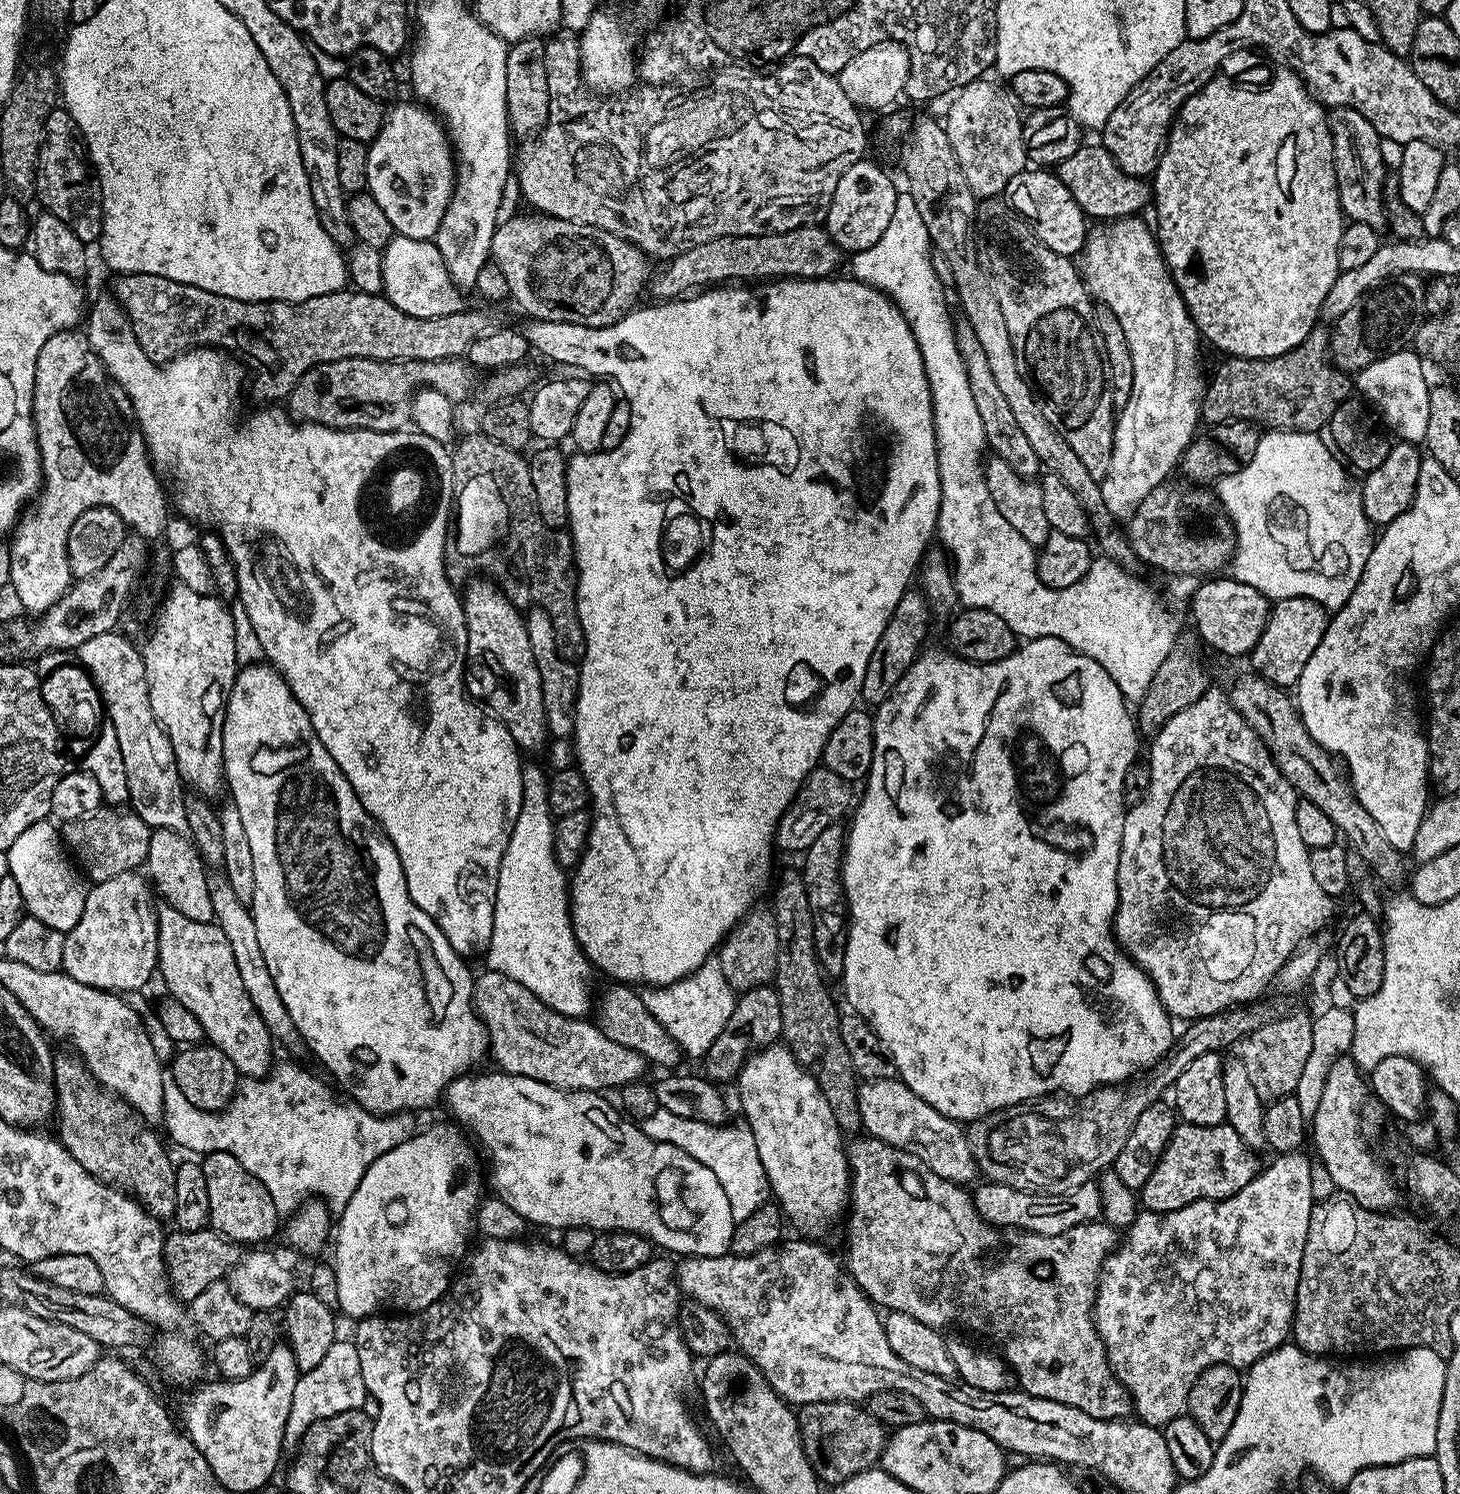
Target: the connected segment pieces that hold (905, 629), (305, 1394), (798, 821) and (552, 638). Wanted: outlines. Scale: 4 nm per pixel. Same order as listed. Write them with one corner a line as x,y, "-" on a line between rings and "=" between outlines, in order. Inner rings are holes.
920,590
905,592
898,606
894,606
894,614
890,622
886,622
886,630
882,630
882,638
878,638
874,654
870,654
870,662
866,666
866,678
862,678
860,696
865,705
875,706
882,703
892,693
894,686
898,686
902,674
906,674
906,670
916,659
922,648
920,643
928,632
928,608
930,609
929,601
=
337,1339
330,1346
330,1350
326,1350
322,1362
318,1362
318,1366
303,1373
296,1381
294,1398
291,1399
290,1418
287,1419
285,1441
290,1444
294,1441
297,1443
303,1437
305,1429
316,1421
333,1416
337,1412
355,1409
358,1402
352,1395
356,1392
355,1384
360,1383
360,1359
355,1343
351,1339
=
818,766
814,769
805,778
804,784
798,790
798,794
792,799
790,806
782,814
782,818
776,827
775,847
779,851
781,848
784,852
803,854
814,843
814,838
818,838
818,834
822,834
822,830
826,830
826,826
845,819
846,813
854,804
852,788
853,785
847,780
838,778
838,774
834,774
834,770
823,766
=
532,606
524,616
526,634
530,634
530,650
534,650
534,662
538,666
538,678
542,682
542,702
546,710
546,726
549,737
571,737
576,721
576,695
580,673
575,663
571,664
566,657
560,656
562,651
556,634
556,623
543,606

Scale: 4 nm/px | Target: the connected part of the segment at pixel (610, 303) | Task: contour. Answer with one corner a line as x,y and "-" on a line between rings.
531,214
532,216
512,216
508,221
497,223
496,233
492,239
492,250
490,253
491,263
502,270
506,278
506,286
510,286
510,297
525,312
525,317
533,320
549,320
550,322
574,322
578,326
590,326
591,328
601,328
607,324
618,322
637,303
636,291
640,287
647,285
650,280
649,257
641,248
637,248
628,240
623,240
620,236
615,236
610,230
602,230
593,224
579,224
573,220
556,220
553,216
543,214

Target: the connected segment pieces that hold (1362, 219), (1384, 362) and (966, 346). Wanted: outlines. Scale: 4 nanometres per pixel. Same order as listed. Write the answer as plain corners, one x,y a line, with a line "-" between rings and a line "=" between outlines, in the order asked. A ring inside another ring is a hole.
1332,108
1328,112
1336,155
1336,185
1340,191
1340,209
1349,221
1365,224
1377,230
1386,224
1384,178
1386,169
1379,149
1381,136
1370,122
1353,108
=
1401,350
1370,362
1370,366
1354,376
1355,387
1356,384
1360,387
1359,395
1384,415
1385,422
1392,427
1391,435
1406,438
1407,443
1415,445
1419,445
1420,439
1423,441
1427,437
1430,426
1430,381
1424,377
1423,363
1425,361
1415,351
=
957,319
954,324
954,339
958,346
958,354
962,358
962,366
966,368
966,378
970,378
970,394
974,397
978,415
982,417
984,443
990,449
991,455
1002,458
1002,462
1006,462
1006,466
1010,466
1014,474
1025,478
1039,477
1042,469
1038,454
1034,454
1026,434
1018,427
1018,422
1010,411
1006,397
994,382
994,374
990,371
986,353
978,342
978,334
974,334
974,326
970,326
970,322
966,319

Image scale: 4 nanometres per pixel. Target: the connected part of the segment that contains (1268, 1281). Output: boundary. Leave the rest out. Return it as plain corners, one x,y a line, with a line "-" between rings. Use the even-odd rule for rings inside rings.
1285,1152
1275,1157
1272,1165
1256,1173
1256,1177
1238,1194
1225,1200
1196,1200
1190,1206
1173,1212
1137,1211
1135,1220
1128,1225
1119,1241
1118,1247
1104,1260
1100,1278
1096,1285
1096,1301
1092,1307
1092,1321
1096,1324
1096,1333
1104,1344
1112,1373
1122,1382
1128,1391
1135,1415
1143,1423
1153,1426
1168,1424
1175,1416
1185,1411
1190,1386
1211,1364
1229,1364
1232,1368
1247,1370
1258,1358
1270,1354
1275,1348
1289,1339
1292,1331
1292,1318
1296,1310
1296,1291
1302,1270
1302,1254
1306,1250
1306,1238
1310,1230
1310,1218
1314,1203
1310,1194
1310,1160
1300,1152

